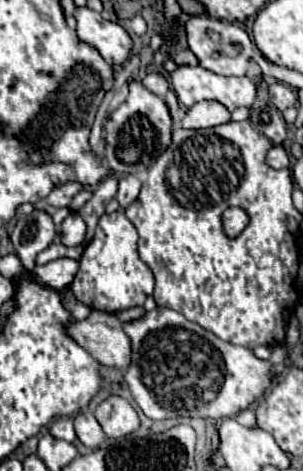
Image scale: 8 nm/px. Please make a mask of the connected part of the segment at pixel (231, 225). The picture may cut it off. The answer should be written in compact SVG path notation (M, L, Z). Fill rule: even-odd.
M228 208L228 210L224 212L222 220L224 220L224 230L226 230L226 234L232 236L232 238L238 236L238 234L246 228L246 224L248 224L248 216L246 216L246 212L240 210L240 208Z

